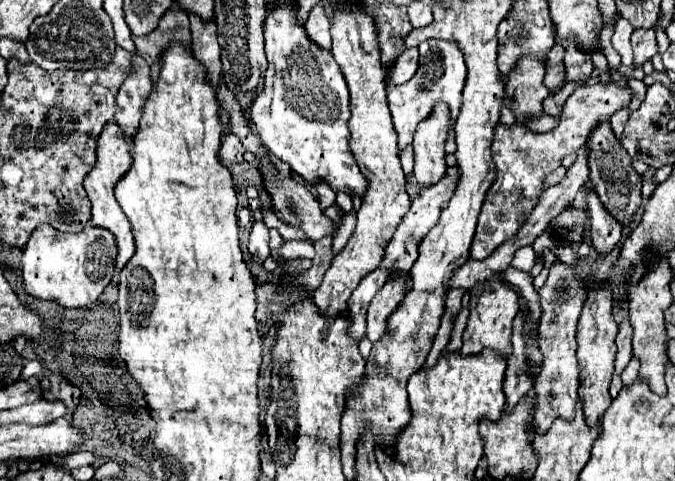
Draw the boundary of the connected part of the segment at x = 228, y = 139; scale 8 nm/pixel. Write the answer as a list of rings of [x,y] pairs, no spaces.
[[[227,134],[221,144],[221,160],[225,162],[243,162],[243,144],[235,134]]]

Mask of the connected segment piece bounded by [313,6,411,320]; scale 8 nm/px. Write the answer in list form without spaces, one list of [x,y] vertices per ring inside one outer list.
[[[355,6],[337,8],[333,12],[331,36],[333,36],[331,54],[337,60],[351,94],[351,120],[349,120],[351,150],[355,154],[361,172],[369,178],[369,186],[363,204],[357,210],[357,226],[353,236],[349,238],[343,252],[333,258],[331,268],[323,276],[323,282],[313,292],[313,302],[319,314],[327,316],[329,320],[345,312],[349,294],[353,294],[353,290],[359,286],[361,278],[369,274],[369,270],[377,268],[377,262],[381,262],[381,254],[385,254],[385,246],[393,238],[401,218],[405,216],[411,204],[405,190],[405,174],[401,170],[397,150],[397,132],[393,128],[387,106],[385,70],[381,68],[379,62],[377,32],[373,20]]]

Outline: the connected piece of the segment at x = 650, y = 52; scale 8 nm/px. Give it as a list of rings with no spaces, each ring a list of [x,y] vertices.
[[[635,30],[631,34],[631,46],[633,46],[633,56],[641,62],[633,62],[635,68],[641,68],[645,60],[653,58],[657,54],[657,40],[653,30]]]

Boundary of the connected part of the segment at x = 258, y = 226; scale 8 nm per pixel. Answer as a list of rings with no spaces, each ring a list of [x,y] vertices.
[[[255,222],[249,236],[249,254],[261,262],[269,256],[269,230],[263,222]]]

